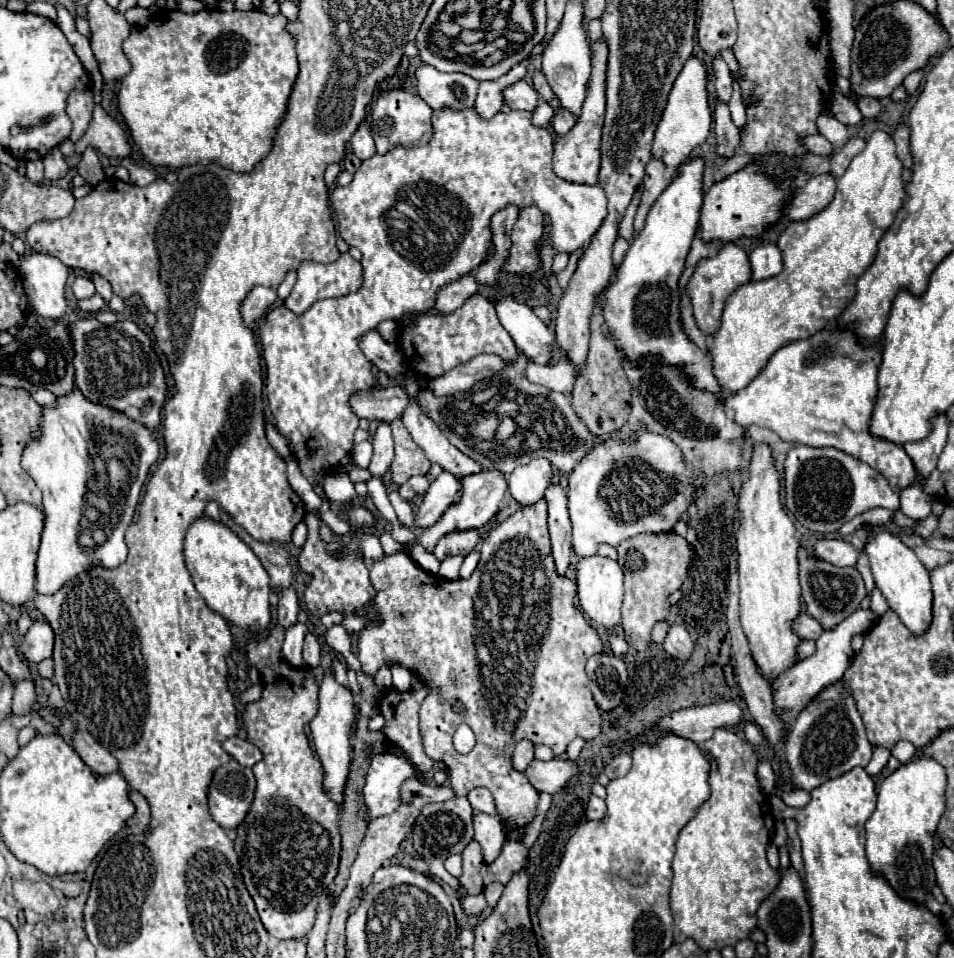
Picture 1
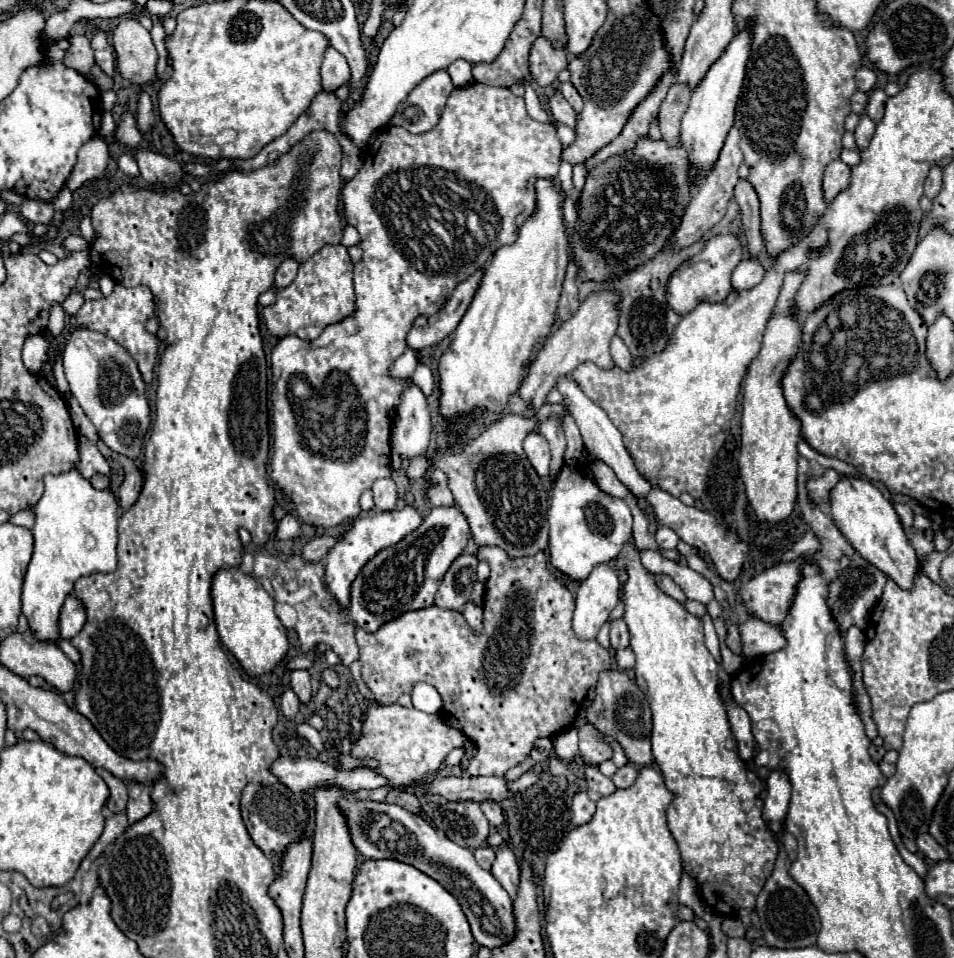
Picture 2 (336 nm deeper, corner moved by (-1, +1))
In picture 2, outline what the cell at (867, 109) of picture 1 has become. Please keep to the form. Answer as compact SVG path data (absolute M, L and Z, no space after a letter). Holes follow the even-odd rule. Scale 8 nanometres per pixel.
M866 66L858 68L858 72L856 72L856 82L858 82L858 88L860 88L862 92L870 92L870 90L874 88L874 84L876 84L876 74L874 74L874 70L872 70L872 68L866 68Z

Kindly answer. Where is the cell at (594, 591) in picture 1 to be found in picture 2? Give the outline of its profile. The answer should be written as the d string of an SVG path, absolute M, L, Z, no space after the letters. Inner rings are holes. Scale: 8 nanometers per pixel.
M612 564L596 566L590 576L580 582L572 620L572 630L578 638L596 638L598 630L608 620L610 612L620 600L618 590L620 582Z

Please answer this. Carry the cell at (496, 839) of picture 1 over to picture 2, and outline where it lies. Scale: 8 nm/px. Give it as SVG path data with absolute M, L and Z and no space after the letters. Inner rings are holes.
M500 846L496 850L496 860L492 864L492 876L502 884L502 888L510 894L510 898L516 898L516 888L520 882L520 866L510 848Z

